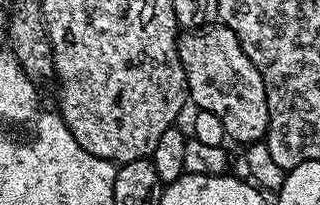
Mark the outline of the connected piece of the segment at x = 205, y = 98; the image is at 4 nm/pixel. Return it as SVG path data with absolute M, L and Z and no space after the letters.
M212 23L206 29L187 31L179 39L179 58L181 67L185 71L187 80L187 96L190 104L196 110L204 109L209 115L217 115L221 119L221 127L225 127L230 140L240 141L243 147L248 147L255 142L262 142L267 135L269 123L269 107L267 106L267 88L249 55L241 47L237 35L229 26L222 23Z

